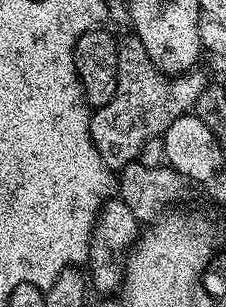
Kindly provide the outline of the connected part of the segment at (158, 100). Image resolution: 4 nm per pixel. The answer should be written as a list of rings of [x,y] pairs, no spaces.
[[[129,34],[126,40],[121,40],[117,53],[119,66],[115,98],[111,98],[107,106],[96,109],[89,118],[95,150],[99,150],[110,170],[120,170],[134,163],[148,144],[164,137],[167,126],[171,126],[175,118],[186,115],[196,105],[207,83],[207,77],[201,70],[180,74],[161,72],[155,62],[151,62],[143,42],[136,34]]]

